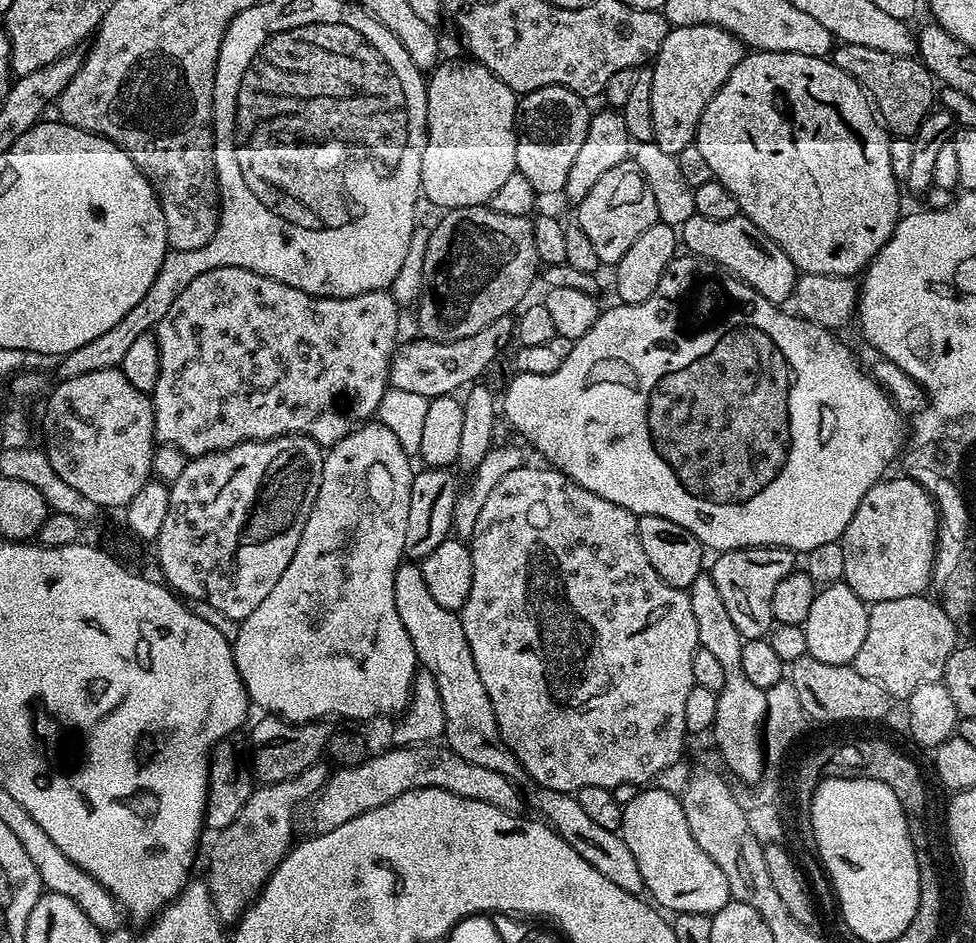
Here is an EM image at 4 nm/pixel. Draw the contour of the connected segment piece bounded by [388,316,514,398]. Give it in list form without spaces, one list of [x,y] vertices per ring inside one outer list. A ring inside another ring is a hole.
[[[512,316],[498,318],[490,326],[454,342],[434,342],[415,338],[409,344],[401,343],[388,367],[391,387],[398,390],[410,390],[410,394],[422,394],[426,397],[451,396],[477,383],[480,376],[496,360],[496,355],[503,350],[514,336]]]

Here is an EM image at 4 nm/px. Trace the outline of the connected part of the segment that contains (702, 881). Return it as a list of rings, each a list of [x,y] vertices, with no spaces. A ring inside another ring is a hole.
[[[655,786],[645,787],[629,805],[623,807],[619,833],[626,846],[630,846],[630,854],[634,854],[638,861],[647,895],[661,909],[669,908],[672,914],[711,914],[728,904],[726,874],[722,874],[714,858],[694,842],[694,834],[690,834],[684,806],[677,793]]]

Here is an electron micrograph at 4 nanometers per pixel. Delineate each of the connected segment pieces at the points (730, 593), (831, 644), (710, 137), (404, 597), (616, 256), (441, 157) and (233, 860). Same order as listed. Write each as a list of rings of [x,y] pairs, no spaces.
[[[732,548],[729,552],[719,553],[715,557],[717,560],[713,562],[712,568],[710,564],[710,574],[714,578],[714,586],[718,586],[718,594],[722,594],[722,602],[726,605],[726,611],[730,614],[734,626],[738,626],[738,634],[745,640],[758,640],[767,637],[768,633],[774,627],[772,611],[770,610],[770,598],[774,598],[774,589],[777,588],[778,582],[782,582],[782,578],[786,578],[786,574],[790,574],[797,567],[797,557],[790,548]]]
[[[839,582],[821,587],[816,593],[814,602],[810,605],[810,614],[806,614],[802,625],[806,634],[807,655],[818,658],[818,662],[831,664],[852,664],[856,659],[858,650],[862,650],[862,642],[866,642],[866,626],[868,625],[869,605],[850,590],[846,583]]]
[[[752,50],[745,54],[730,70],[730,78],[714,94],[712,101],[706,106],[702,118],[698,122],[694,145],[700,149],[707,165],[713,171],[714,177],[734,194],[741,213],[762,234],[769,236],[794,262],[794,266],[801,272],[814,274],[834,274],[835,276],[859,277],[864,269],[876,259],[876,255],[886,246],[888,239],[894,234],[896,223],[899,222],[902,209],[900,209],[901,185],[894,178],[894,170],[890,170],[890,133],[878,119],[874,105],[867,92],[864,91],[855,76],[846,74],[831,59],[810,54],[794,54],[793,52],[762,52]]]
[[[401,562],[394,574],[394,606],[398,610],[398,618],[402,618],[402,626],[406,626],[406,634],[410,634],[410,642],[414,642],[414,654],[419,667],[429,672],[438,682],[438,707],[444,717],[443,739],[454,754],[466,758],[466,762],[474,762],[474,766],[483,766],[485,770],[495,770],[510,778],[513,782],[525,779],[524,767],[517,762],[516,755],[506,746],[502,734],[498,730],[498,718],[494,718],[494,706],[490,706],[490,694],[486,694],[486,686],[482,686],[482,678],[478,674],[478,666],[474,666],[474,654],[470,654],[470,642],[466,642],[466,630],[462,630],[459,615],[446,606],[438,606],[432,595],[430,586],[426,586],[426,578],[422,574],[420,564]]]
[[[631,159],[623,160],[614,170],[608,171],[600,181],[590,189],[590,194],[575,205],[575,223],[590,238],[594,251],[598,254],[601,265],[614,266],[630,250],[631,244],[652,224],[657,223],[654,194],[650,194],[650,186],[646,186],[646,178],[642,170]]]
[[[465,61],[437,65],[427,81],[428,136],[426,150],[423,151],[420,185],[423,197],[440,210],[489,203],[498,188],[516,171],[517,93],[481,64]]]
[[[319,762],[286,782],[253,787],[246,806],[242,806],[242,814],[238,814],[230,826],[215,833],[216,841],[208,852],[206,883],[221,925],[235,925],[292,851],[292,824],[294,828],[298,809],[317,796],[328,781],[330,772],[323,766]]]

